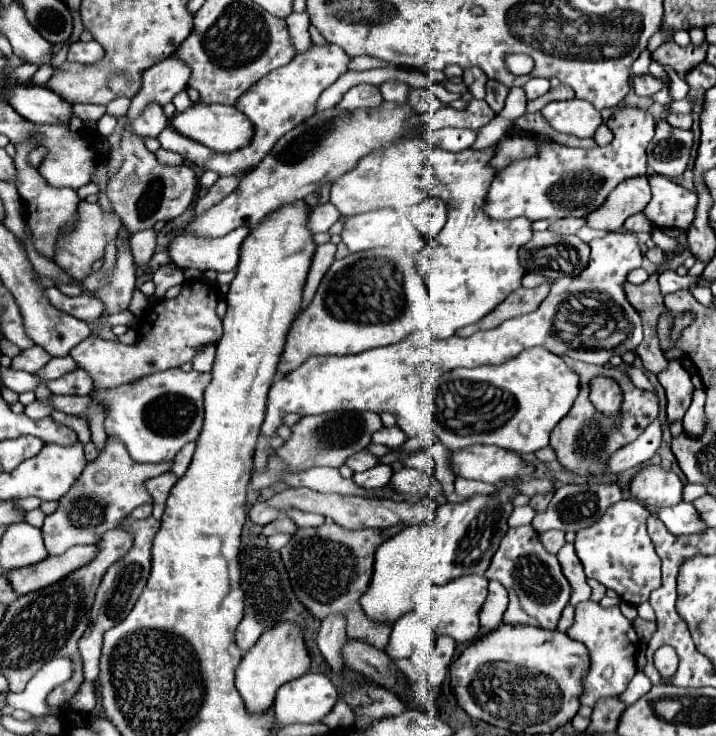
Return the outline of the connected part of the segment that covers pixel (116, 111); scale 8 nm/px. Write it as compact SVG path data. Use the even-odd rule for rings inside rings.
M118 97L118 99L112 99L106 107L108 107L108 113L110 113L110 115L122 117L122 115L126 115L128 105L130 105L130 99L128 99L128 97Z

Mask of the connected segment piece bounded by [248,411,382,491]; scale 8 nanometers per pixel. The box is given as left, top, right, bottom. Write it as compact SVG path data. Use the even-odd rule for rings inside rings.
M342 411L342 413L326 413L326 415L316 415L316 417L302 417L294 427L290 439L278 447L266 463L266 469L262 473L252 471L252 479L248 489L266 489L280 481L282 473L298 473L310 467L326 465L326 467L340 467L346 457L352 453L366 449L370 445L370 437L374 431L382 427L380 415L376 413L352 413L352 411ZM342 417L342 421L340 421Z

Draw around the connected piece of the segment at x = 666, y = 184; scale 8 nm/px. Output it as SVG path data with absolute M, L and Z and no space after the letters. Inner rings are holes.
M650 175L648 181L652 187L652 201L642 213L654 227L688 229L696 213L696 193L660 175Z

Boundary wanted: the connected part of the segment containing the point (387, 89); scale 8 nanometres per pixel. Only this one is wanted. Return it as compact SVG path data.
M398 81L380 85L380 91L382 91L382 97L392 103L406 103L408 95L410 95L410 87L404 83L398 83Z

